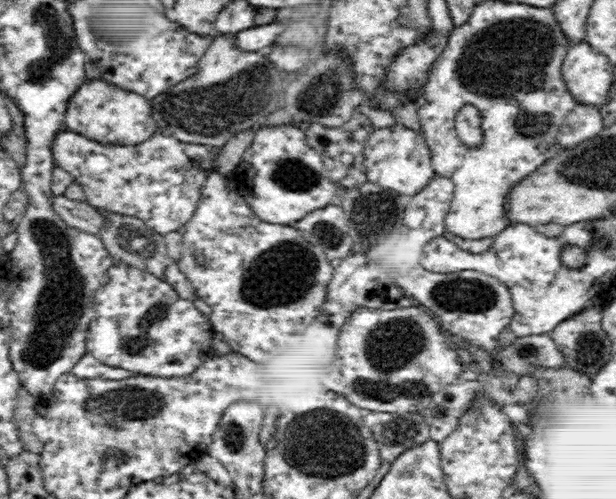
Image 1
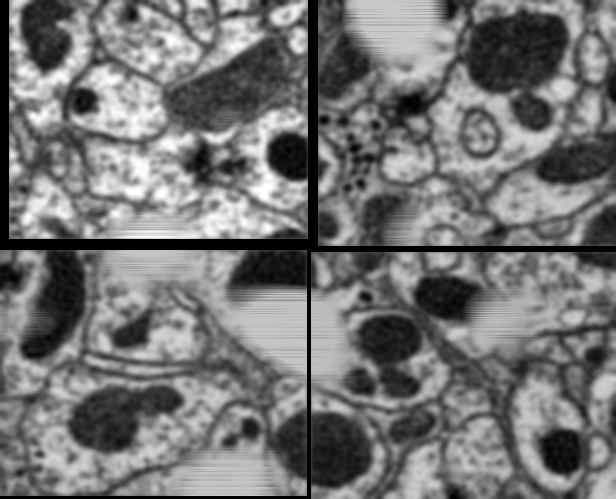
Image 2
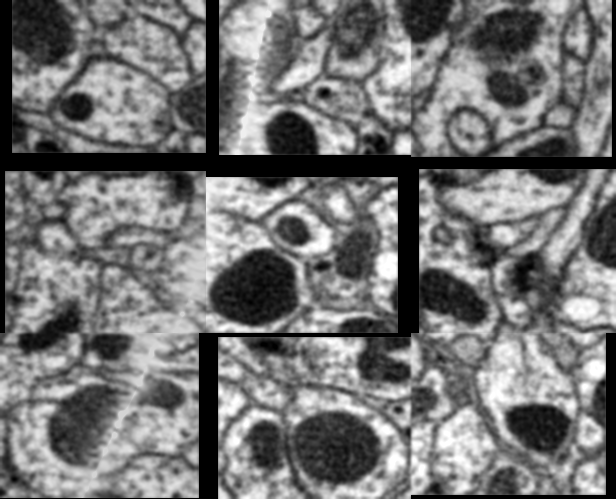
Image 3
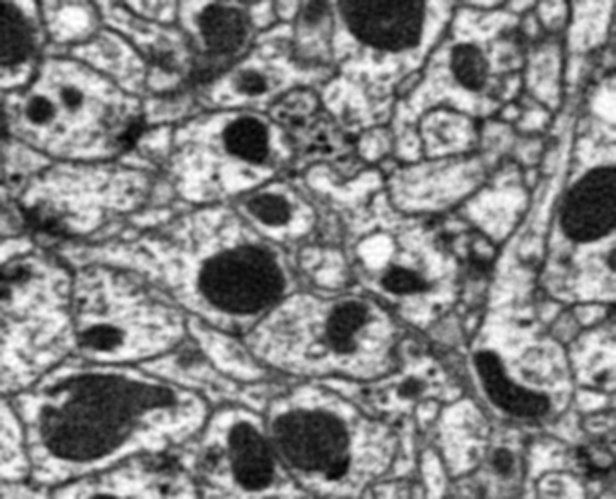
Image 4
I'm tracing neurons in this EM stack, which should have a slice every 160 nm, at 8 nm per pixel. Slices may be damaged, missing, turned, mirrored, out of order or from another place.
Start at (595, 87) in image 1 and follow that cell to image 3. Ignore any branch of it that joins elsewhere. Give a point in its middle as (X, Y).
(579, 34)

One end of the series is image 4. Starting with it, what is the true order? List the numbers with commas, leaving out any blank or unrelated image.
4, 3, 2, 1

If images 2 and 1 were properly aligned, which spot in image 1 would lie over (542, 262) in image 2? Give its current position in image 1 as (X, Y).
(540, 260)

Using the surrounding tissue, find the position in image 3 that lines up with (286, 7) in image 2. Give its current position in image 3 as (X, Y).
(292, 0)

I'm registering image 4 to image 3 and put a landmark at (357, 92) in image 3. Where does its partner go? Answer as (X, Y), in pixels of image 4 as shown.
(315, 94)

